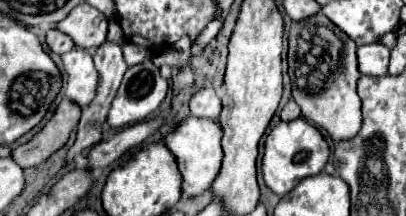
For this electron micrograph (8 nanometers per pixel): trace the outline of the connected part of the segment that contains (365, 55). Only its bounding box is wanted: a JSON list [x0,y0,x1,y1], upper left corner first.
[358,43,390,77]

